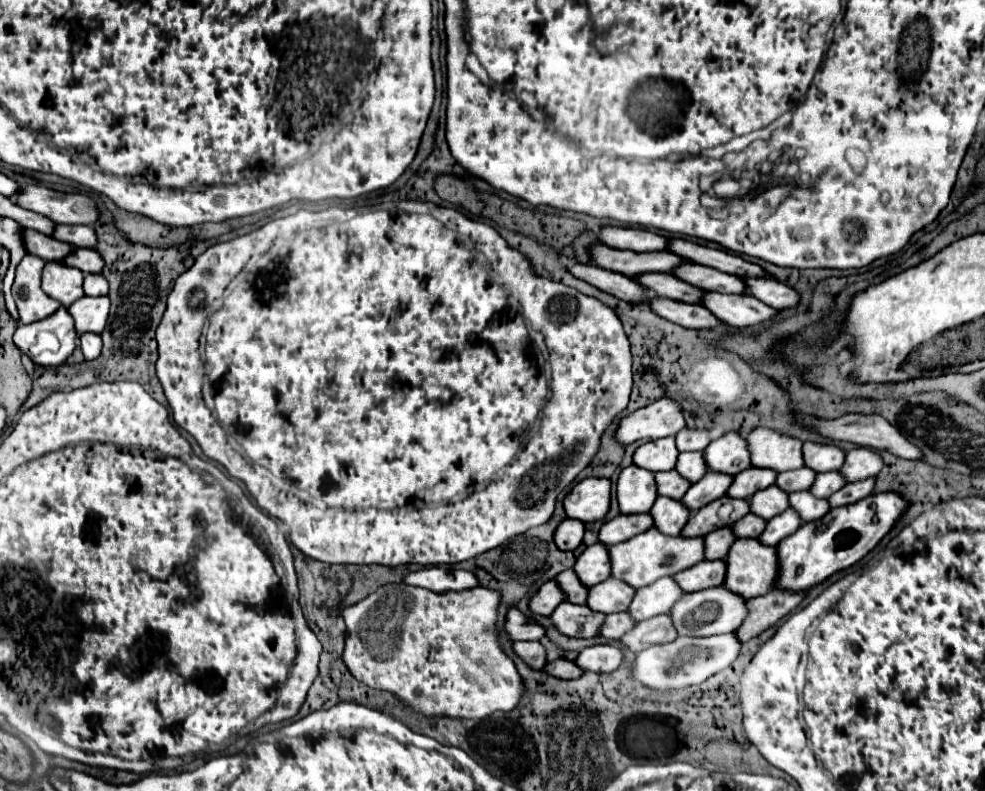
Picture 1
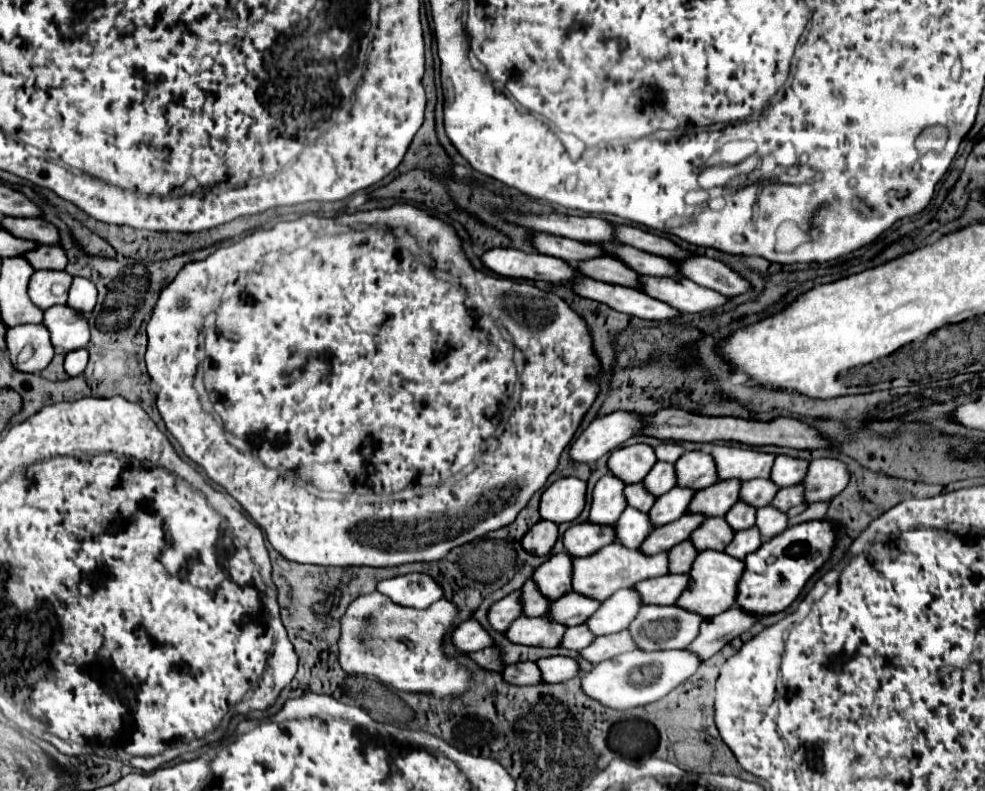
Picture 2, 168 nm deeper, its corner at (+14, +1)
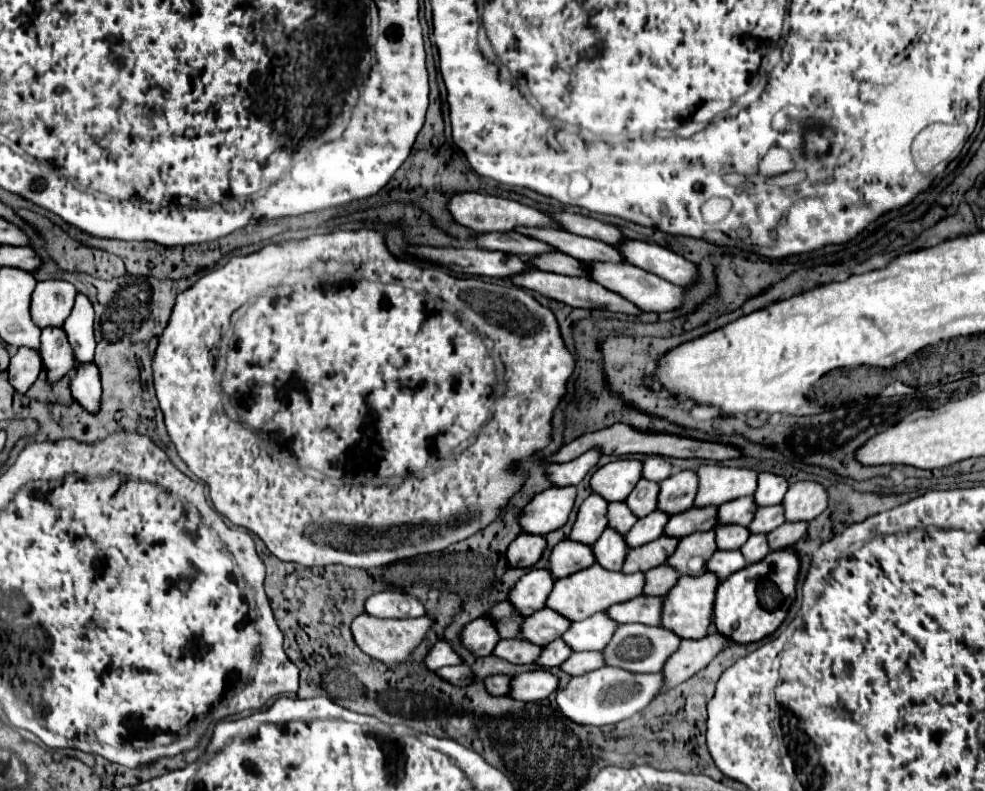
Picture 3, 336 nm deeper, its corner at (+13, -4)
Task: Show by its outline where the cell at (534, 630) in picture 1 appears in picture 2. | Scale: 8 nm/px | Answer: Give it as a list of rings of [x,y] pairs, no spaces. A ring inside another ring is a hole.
[[[477,620],[461,622],[453,632],[453,642],[463,652],[477,652],[493,644],[493,638],[487,628],[483,628]]]

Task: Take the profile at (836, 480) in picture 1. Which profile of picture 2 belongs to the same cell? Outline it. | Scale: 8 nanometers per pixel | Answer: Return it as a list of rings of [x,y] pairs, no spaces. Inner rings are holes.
[[[795,484],[795,486],[789,486],[789,488],[783,488],[781,492],[777,492],[777,498],[771,502],[773,506],[777,506],[779,510],[789,510],[797,504],[803,504],[805,502],[805,486],[801,484]]]

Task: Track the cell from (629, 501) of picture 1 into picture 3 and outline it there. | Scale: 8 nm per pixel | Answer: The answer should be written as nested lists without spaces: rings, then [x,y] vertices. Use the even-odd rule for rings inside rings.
[[[592,493],[580,505],[568,539],[576,543],[592,545],[594,539],[598,539],[598,535],[602,535],[602,531],[606,529],[606,507],[608,503],[600,495]]]

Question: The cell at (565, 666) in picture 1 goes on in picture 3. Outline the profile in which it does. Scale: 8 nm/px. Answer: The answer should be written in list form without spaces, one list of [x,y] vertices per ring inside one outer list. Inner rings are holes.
[[[490,675],[484,679],[484,687],[490,695],[506,695],[510,689],[510,679],[508,675]]]

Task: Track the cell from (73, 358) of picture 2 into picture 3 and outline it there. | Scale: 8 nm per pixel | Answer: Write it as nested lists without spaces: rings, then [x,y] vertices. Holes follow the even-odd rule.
[[[94,363],[90,367],[82,367],[82,371],[76,371],[72,377],[72,397],[92,415],[100,411],[102,405],[102,385],[100,385],[100,373]]]

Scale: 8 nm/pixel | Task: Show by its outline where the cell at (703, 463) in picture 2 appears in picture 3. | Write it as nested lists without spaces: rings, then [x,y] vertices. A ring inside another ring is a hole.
[[[680,471],[660,483],[656,509],[666,515],[678,515],[692,507],[698,489],[698,477],[694,471]]]

